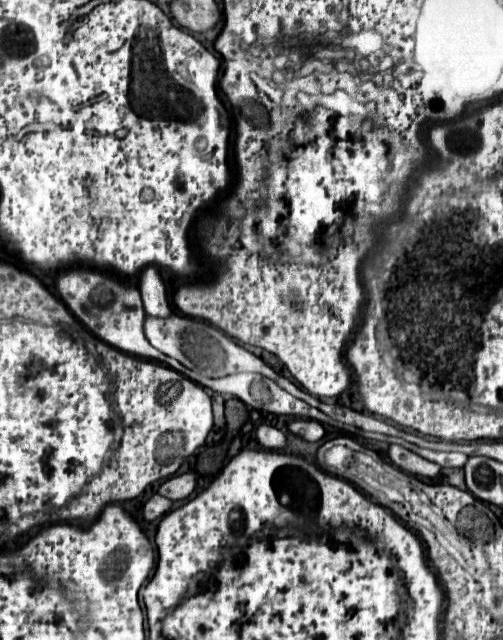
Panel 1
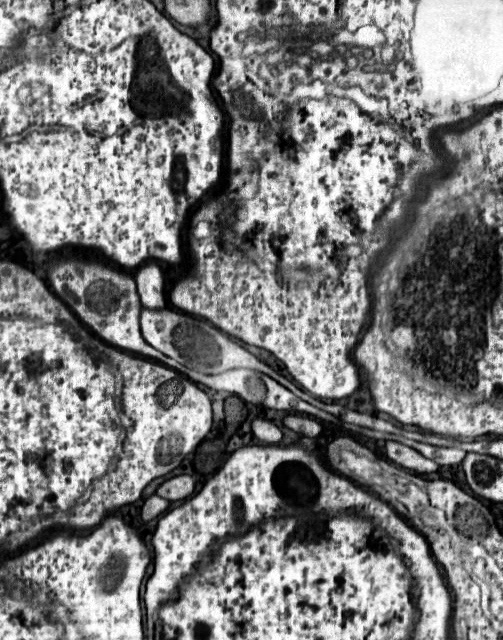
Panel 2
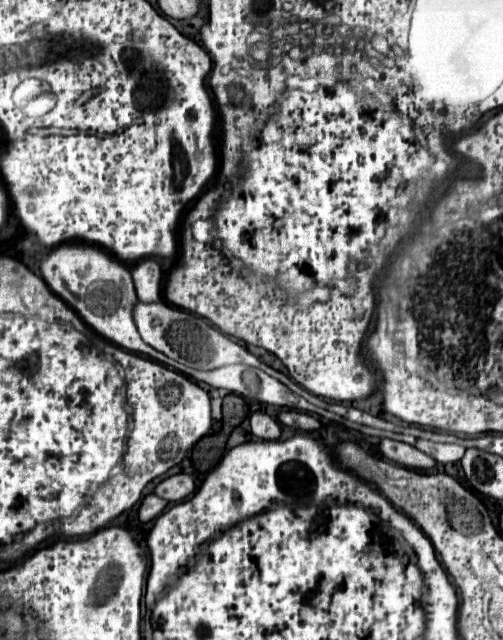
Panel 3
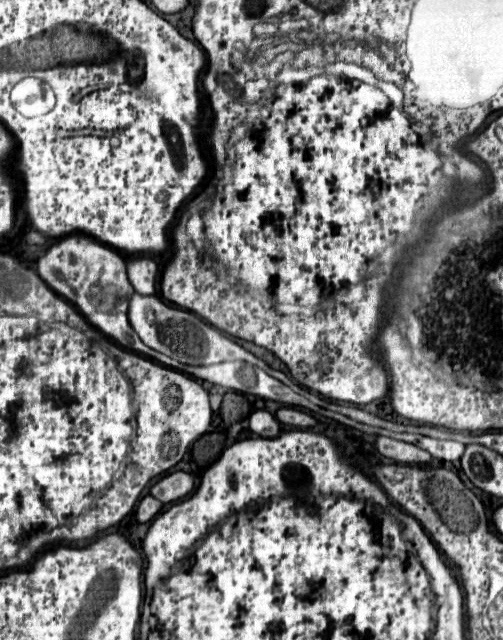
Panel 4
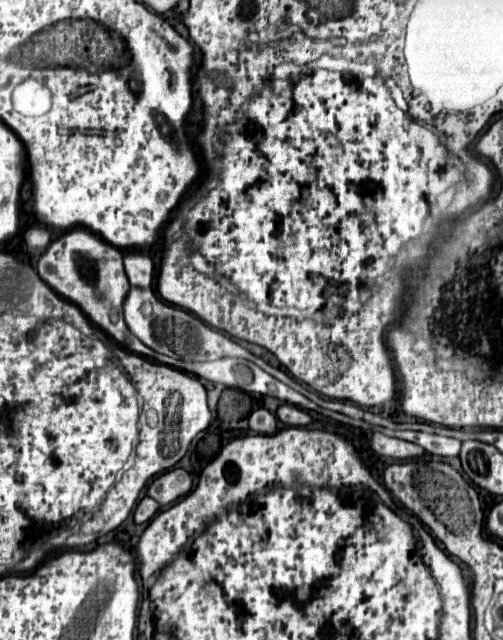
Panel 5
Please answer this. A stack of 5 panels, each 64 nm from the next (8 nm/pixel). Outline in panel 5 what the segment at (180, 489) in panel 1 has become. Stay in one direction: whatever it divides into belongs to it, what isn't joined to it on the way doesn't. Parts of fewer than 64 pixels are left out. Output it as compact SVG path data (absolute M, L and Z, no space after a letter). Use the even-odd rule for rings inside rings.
M172 470L150 484L148 496L164 506L190 490L192 490L192 476L186 470Z

